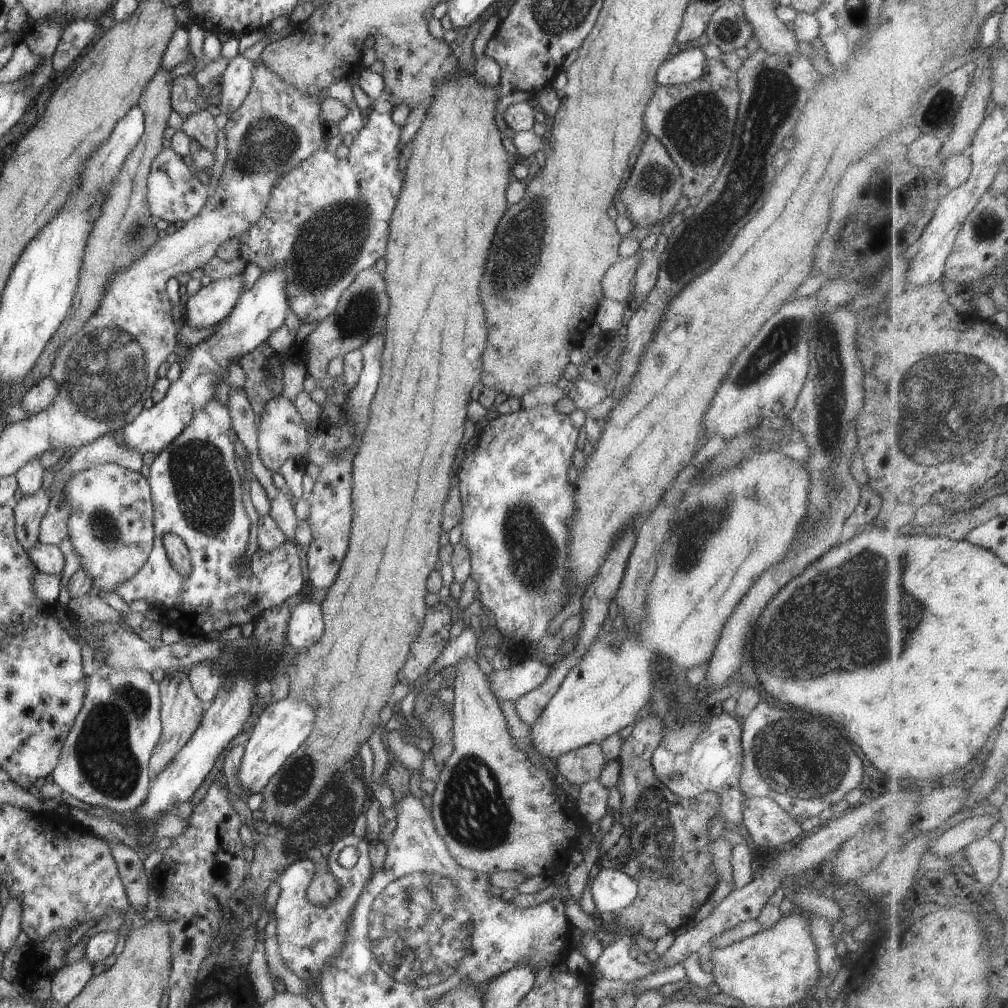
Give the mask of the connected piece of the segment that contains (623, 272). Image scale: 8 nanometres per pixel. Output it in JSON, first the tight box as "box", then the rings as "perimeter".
{"box":[601,252,639,304],"perimeter":[[[639,252],[627,258],[619,258],[603,274],[601,287],[603,297],[619,303],[628,304],[629,285],[632,284],[637,264],[639,264]]]}

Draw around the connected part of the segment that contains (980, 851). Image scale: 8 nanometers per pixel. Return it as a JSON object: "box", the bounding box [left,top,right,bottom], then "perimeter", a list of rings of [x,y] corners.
{"box":[962,837,1003,890],"perimeter":[[[986,837],[967,846],[962,854],[974,871],[982,889],[986,890],[995,884],[1000,876],[1003,861],[1003,850],[999,843]]]}

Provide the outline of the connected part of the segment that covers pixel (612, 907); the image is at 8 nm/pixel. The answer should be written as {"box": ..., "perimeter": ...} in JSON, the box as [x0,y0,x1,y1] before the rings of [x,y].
{"box":[591,868,637,913],"perimeter":[[[596,868],[591,882],[591,896],[599,913],[621,911],[637,895],[637,884],[633,878],[616,869]]]}

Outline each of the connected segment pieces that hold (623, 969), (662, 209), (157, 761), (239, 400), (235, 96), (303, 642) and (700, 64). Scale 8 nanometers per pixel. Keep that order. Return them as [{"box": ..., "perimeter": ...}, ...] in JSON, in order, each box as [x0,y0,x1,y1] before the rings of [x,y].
[{"box":[595,936,654,982],"perimeter":[[[616,936],[615,942],[603,948],[601,956],[595,960],[595,970],[601,979],[619,980],[619,982],[633,982],[645,975],[653,972],[654,967],[651,962],[643,963],[635,961],[629,956],[630,948],[635,947],[633,938],[628,936]]]},{"box":[620,134,682,230],"perimeter":[[[648,134],[639,150],[639,156],[635,160],[629,179],[620,190],[620,201],[625,205],[626,217],[630,220],[633,228],[649,227],[657,230],[655,222],[659,222],[673,210],[673,206],[682,196],[681,190],[682,179],[679,168],[673,163],[665,146],[659,142],[659,138]]]},{"box":[148,670,206,774],"perimeter":[[[172,670],[159,684],[161,733],[148,759],[151,774],[159,774],[163,766],[187,743],[193,732],[199,727],[206,705],[193,693],[188,676],[184,670]]]},{"box":[227,388,260,476],"perimeter":[[[229,388],[227,405],[231,416],[231,427],[241,444],[245,447],[252,466],[254,476],[260,472],[260,459],[258,458],[258,431],[255,430],[255,418],[251,402],[241,388]]]},{"box":[215,55,257,113],"perimeter":[[[241,55],[228,61],[227,68],[217,80],[221,86],[221,94],[219,94],[219,106],[215,108],[215,113],[231,113],[241,106],[249,93],[257,61]]]},{"box":[283,600,323,652],"perimeter":[[[309,600],[301,601],[289,614],[283,638],[295,652],[309,649],[323,632],[321,608]]]},{"box":[655,42,707,86],"perimeter":[[[701,42],[689,48],[681,50],[672,58],[663,60],[663,63],[657,68],[655,80],[660,86],[670,86],[684,84],[696,80],[707,66],[707,58],[701,50]]]}]

